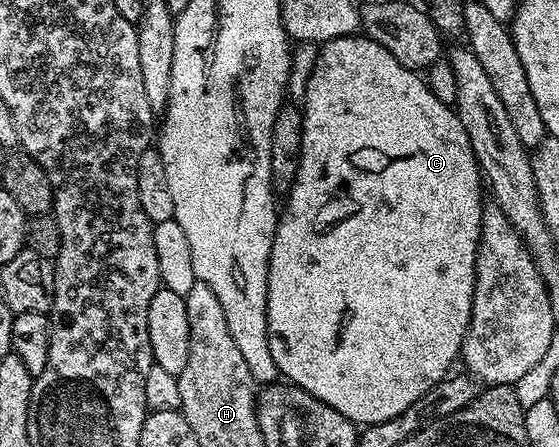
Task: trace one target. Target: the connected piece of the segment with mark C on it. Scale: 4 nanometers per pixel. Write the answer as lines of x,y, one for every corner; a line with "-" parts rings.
365,35
332,39
319,48
318,58
315,61
315,66
312,67
311,78
308,79
306,98
301,106
301,111
302,150
300,151
300,167
296,171
296,179
292,183
290,192
285,194
286,210
284,208
281,210
278,226
274,232
272,255
268,263
268,303
266,304
266,314
268,315
268,331
271,336
272,359
276,359
276,367
279,374
289,384
308,391
308,395
320,399
320,403
328,403
328,407
340,411
340,415
344,415
355,425
365,427
372,423
384,423
384,419
396,419
396,415
400,415
400,411
408,411
408,407
412,407
412,403
416,403
416,399
420,399
425,393
432,391
432,387
436,387
436,383
445,381
448,374
453,370
450,368
453,367
454,361
456,365
459,360
462,344
468,331
470,316
472,315
472,295
474,294
474,284
476,283
476,259
478,258
478,244
482,238
482,211
484,208
482,189
484,193
484,178
481,169
478,168
476,155
472,151
472,143
468,139
468,131
464,131
464,123
460,123
457,112
451,106
440,103
440,99
436,99
436,95
432,95
432,91
426,85
425,80
415,70
404,67
392,54
384,51
384,47
380,47
380,43
371,41

